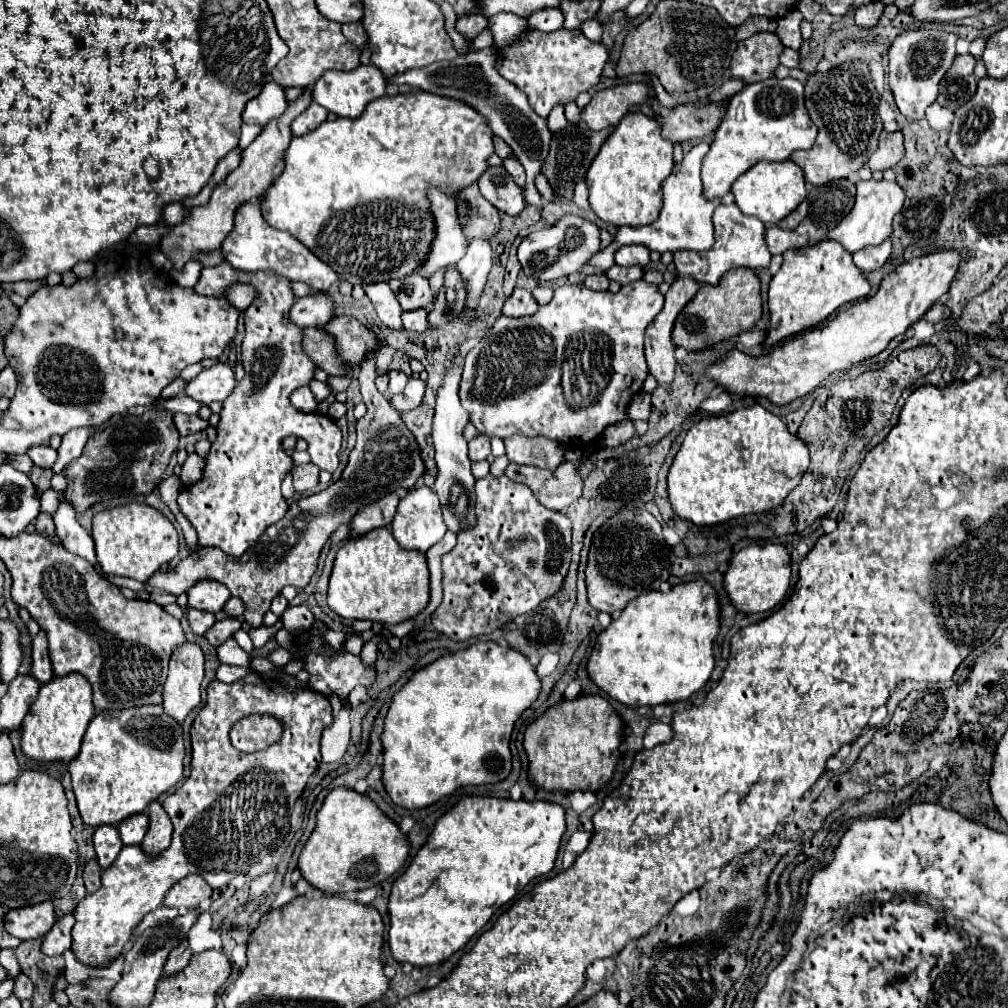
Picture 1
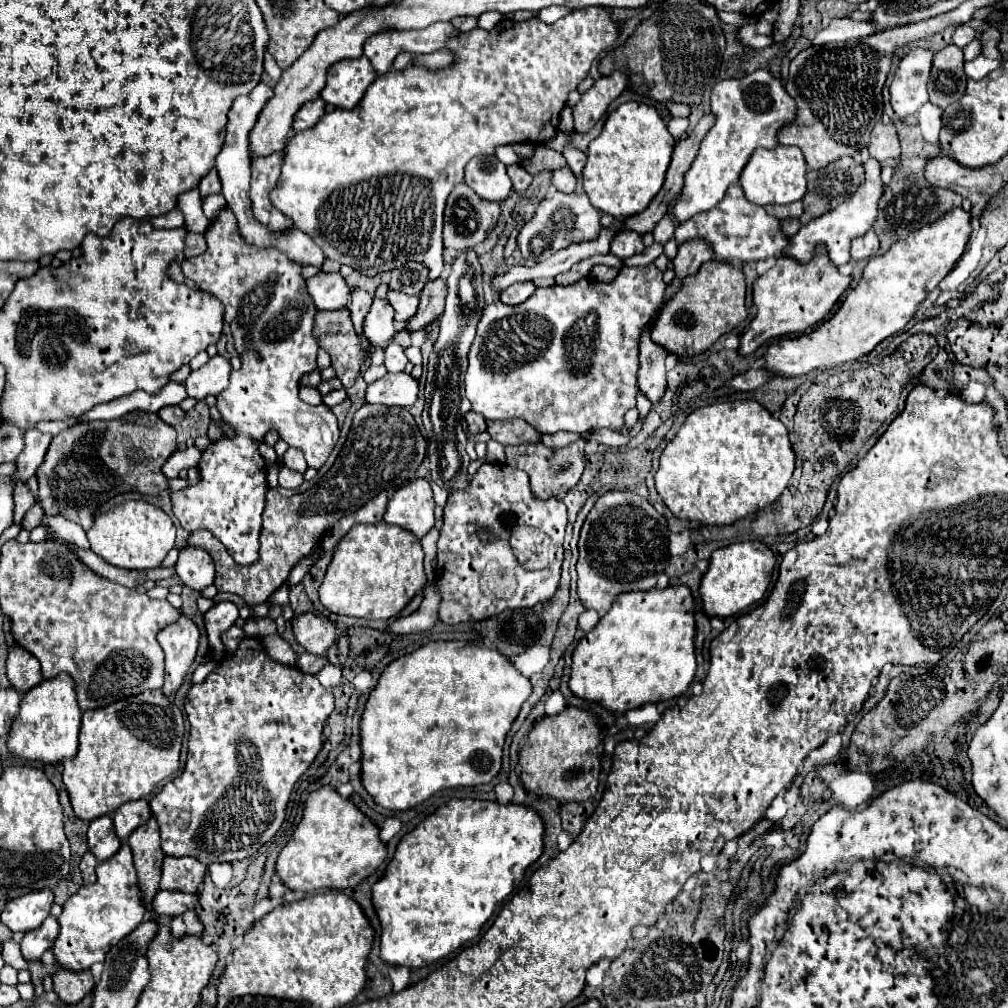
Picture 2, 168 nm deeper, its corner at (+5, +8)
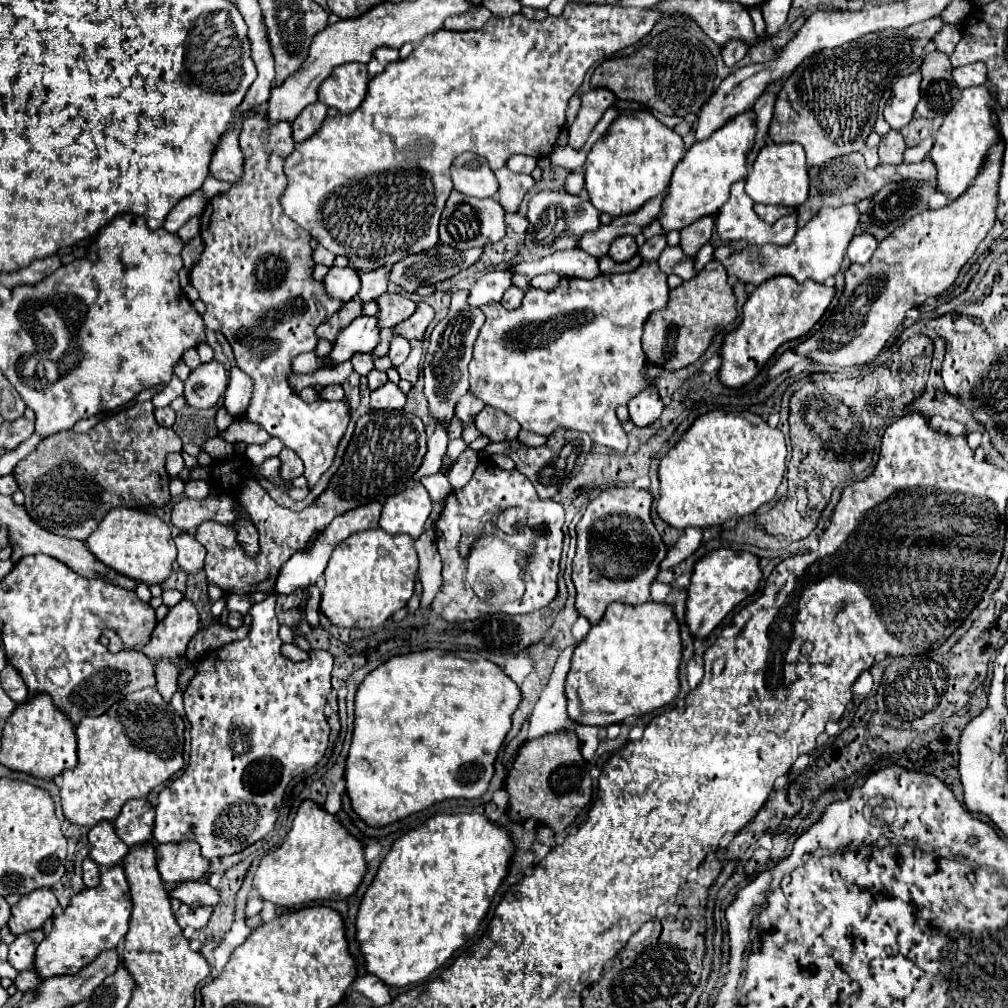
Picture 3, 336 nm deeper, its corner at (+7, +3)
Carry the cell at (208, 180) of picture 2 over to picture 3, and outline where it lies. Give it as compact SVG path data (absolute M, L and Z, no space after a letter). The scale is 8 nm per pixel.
M201 213L197 217L191 217L179 231L177 235L183 239L183 243L187 243L189 239L193 239L195 235L199 235L199 221L201 221Z

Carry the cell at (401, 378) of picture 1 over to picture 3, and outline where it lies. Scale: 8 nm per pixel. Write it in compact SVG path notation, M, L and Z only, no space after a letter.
M395 337L395 339L391 341L391 349L389 349L389 359L391 359L393 367L399 367L399 365L407 359L409 351L411 351L409 343L407 343L405 339L401 339L401 337Z

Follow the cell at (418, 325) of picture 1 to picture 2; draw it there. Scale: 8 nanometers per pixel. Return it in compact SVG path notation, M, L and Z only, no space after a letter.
M389 290L389 298L387 300L393 306L395 320L399 324L407 322L417 312L417 306L419 306L419 298L417 296L407 296L407 294L397 292L397 290Z

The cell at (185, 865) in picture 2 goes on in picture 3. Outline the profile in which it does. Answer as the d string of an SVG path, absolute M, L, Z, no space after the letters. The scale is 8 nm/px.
M193 841L181 845L157 845L157 869L165 885L175 885L181 881L199 881L207 873L209 861L205 861Z

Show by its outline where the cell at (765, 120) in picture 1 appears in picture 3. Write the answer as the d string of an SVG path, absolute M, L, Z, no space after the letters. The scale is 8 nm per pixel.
M749 109L731 121L727 121L709 139L693 143L681 163L675 167L669 195L663 201L657 221L665 231L679 231L701 217L717 213L717 209L729 199L729 187L747 177L747 155L753 151L757 135L757 115Z

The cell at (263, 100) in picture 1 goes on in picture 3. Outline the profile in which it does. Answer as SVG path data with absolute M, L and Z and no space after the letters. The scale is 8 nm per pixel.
M249 109L245 113L239 113L235 117L235 121L231 123L231 127L221 135L217 149L213 151L211 163L209 163L209 173L219 179L219 181L227 181L229 185L237 185L243 177L243 151L239 147L239 135L243 129L243 121L253 117L257 113L257 109Z

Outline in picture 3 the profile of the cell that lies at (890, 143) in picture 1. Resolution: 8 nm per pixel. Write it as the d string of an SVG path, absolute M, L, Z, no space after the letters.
M889 131L887 135L881 137L881 143L879 143L879 161L881 163L901 163L903 161L903 151L905 151L905 141L903 137L897 133L897 131Z

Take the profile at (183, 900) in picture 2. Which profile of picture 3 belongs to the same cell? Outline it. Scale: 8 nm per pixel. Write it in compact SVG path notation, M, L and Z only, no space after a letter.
M183 881L183 883L177 883L169 891L169 897L177 899L177 901L181 901L185 905L191 905L191 907L197 907L197 905L215 907L219 903L217 889L213 889L213 887L209 887L207 883L201 883L201 881Z

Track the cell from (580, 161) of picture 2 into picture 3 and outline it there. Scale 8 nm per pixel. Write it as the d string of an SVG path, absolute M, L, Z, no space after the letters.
M578 94L573 95L568 103L568 107L566 110L566 122L568 123L564 124L564 129L568 129L575 120L577 112L580 108L580 104L580 96Z

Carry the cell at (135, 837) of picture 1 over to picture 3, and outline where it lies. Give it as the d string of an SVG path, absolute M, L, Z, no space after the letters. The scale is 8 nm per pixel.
M133 799L121 809L119 817L113 821L115 833L129 847L149 843L153 841L151 837L153 819L155 819L153 805L147 799Z

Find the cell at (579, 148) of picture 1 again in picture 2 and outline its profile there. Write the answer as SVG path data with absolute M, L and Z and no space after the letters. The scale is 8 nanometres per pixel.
M539 144L535 148L535 154L531 160L523 162L523 168L529 174L539 174L543 170L559 170L565 166L565 158L561 152L555 152L553 148L547 148L545 144Z

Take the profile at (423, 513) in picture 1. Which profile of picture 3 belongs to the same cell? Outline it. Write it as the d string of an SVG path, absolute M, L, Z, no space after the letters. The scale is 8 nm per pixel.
M417 483L415 487L405 489L385 501L379 525L391 535L407 533L417 539L423 533L423 525L431 513L431 507L433 501L429 499L427 489Z

